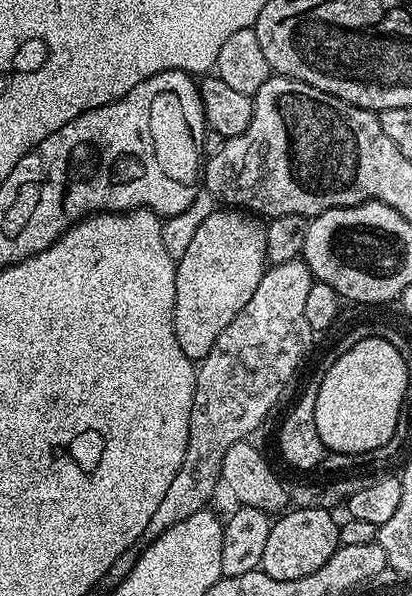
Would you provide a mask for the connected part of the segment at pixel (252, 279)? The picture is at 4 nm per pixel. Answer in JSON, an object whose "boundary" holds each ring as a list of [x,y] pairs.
{"boundary":[[[215,209],[195,229],[186,253],[176,264],[174,333],[188,359],[201,359],[205,352],[210,352],[218,333],[254,297],[267,263],[266,226],[255,214],[240,209]]]}

